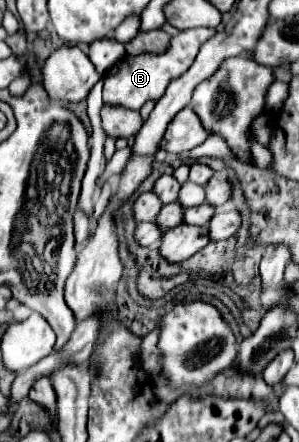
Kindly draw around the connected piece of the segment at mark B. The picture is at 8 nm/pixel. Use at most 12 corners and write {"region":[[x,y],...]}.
{"region":[[213,28],[171,38],[163,54],[123,58],[103,102],[139,110],[181,76]]}

